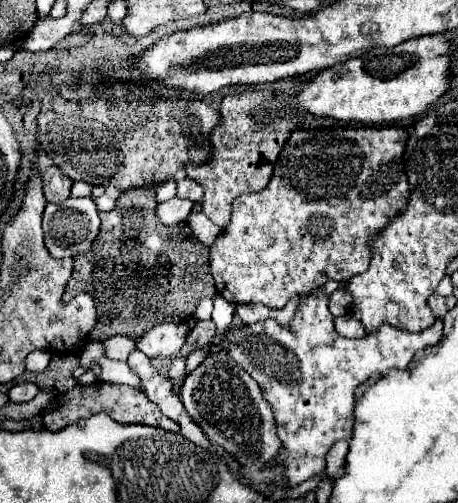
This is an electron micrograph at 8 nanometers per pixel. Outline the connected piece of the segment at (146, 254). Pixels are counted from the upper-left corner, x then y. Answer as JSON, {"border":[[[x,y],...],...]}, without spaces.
{"border":[[[156,186],[130,188],[120,194],[116,208],[110,212],[100,212],[100,236],[92,242],[90,252],[84,252],[74,258],[74,274],[68,280],[64,302],[72,300],[80,292],[90,292],[98,304],[98,324],[90,332],[90,340],[106,340],[110,336],[122,334],[132,340],[140,338],[148,328],[162,322],[190,320],[200,298],[212,298],[216,288],[212,284],[208,248],[196,240],[188,224],[164,226],[156,216]]]}

